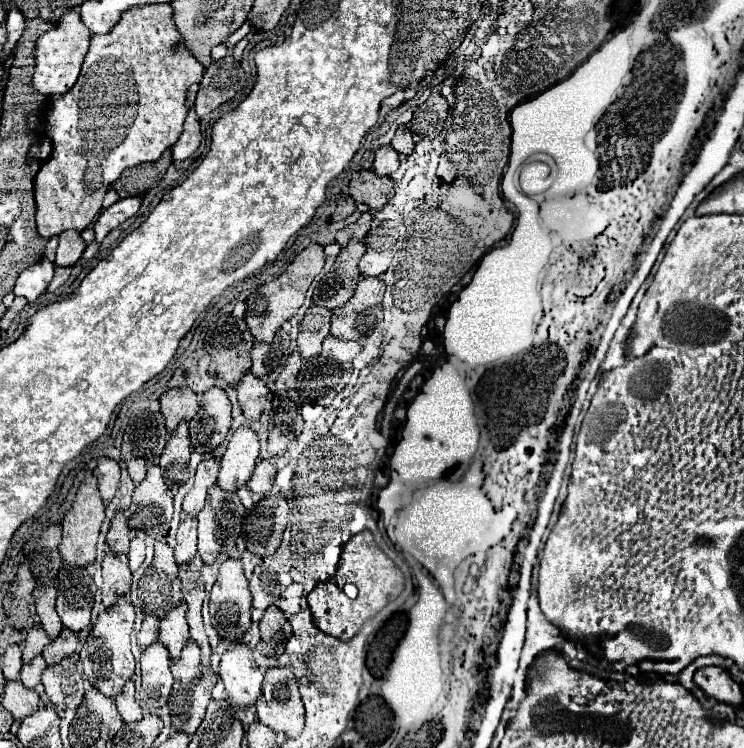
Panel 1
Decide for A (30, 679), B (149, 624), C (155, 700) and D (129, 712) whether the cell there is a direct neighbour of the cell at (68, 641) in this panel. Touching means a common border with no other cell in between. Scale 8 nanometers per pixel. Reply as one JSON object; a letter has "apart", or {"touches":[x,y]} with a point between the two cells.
{"A":{"touches":[44,660]},"B":"apart","C":"apart","D":"apart"}

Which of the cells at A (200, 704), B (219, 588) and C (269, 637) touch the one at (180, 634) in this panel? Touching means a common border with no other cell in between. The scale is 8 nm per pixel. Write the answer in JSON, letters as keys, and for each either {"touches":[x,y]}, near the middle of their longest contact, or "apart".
{"A":{"touches":[182,649]},"B":"apart","C":"apart"}

